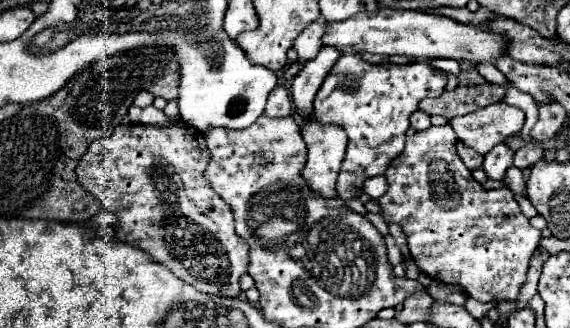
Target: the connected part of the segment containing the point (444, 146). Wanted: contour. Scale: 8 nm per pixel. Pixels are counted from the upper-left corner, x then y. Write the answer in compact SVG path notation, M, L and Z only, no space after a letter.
M450 124L430 126L416 132L414 138L408 138L404 152L390 162L384 176L388 180L388 192L376 200L382 208L380 216L386 224L398 224L404 230L412 262L422 274L444 284L460 286L478 302L518 298L518 290L526 280L530 258L538 248L542 234L522 214L510 188L486 190L472 178L472 172L460 162L456 132Z

